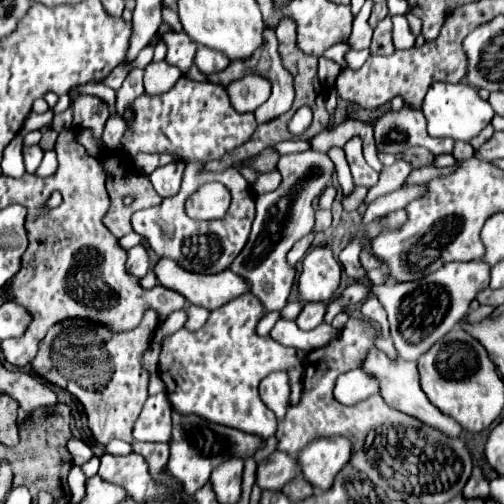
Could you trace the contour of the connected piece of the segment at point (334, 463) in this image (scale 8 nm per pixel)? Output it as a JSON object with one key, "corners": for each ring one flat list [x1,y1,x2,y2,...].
{"corners":[[324,437,306,445,296,459,312,487,326,491,330,489,336,473,350,461,350,449,352,443,344,437]]}

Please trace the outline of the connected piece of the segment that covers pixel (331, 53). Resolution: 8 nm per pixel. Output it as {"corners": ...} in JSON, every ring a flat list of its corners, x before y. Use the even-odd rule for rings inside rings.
{"corners":[[344,43,344,45,334,45,334,47,330,47,330,49,324,53,324,57,326,57,326,59,332,59,332,61,336,61,336,63,340,63,342,67,346,67,346,65,344,65,344,53,346,53,348,49,350,49,348,43]]}

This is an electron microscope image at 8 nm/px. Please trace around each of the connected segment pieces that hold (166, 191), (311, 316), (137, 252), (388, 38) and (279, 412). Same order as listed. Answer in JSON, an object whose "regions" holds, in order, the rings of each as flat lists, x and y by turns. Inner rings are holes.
{"regions":[[[170,163,164,167,158,167,152,175,150,175,150,183,156,189,156,193,160,197,174,197,180,191,180,181,182,181,182,171,184,165,182,163]],[[306,305,300,311,300,315,294,319,294,323,300,329,314,329,314,327,318,327,322,323,324,311,326,311,326,305]],[[136,245,128,251,128,259,126,259,126,269,128,273,132,273,134,277,144,277,150,269,150,263,148,263,148,253,142,245]],[[388,15,374,29,370,45,372,55,392,55,394,53,392,27,392,19]],[[270,373,260,383,260,397,262,401,276,413,278,419,284,417,288,399,290,399,290,387,288,387,288,375,286,373]]]}

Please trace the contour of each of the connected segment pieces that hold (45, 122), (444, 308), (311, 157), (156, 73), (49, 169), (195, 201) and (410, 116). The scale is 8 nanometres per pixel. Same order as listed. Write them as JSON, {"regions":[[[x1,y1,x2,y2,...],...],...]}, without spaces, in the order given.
{"regions":[[[46,111,44,115,30,113,20,133,22,133,22,135,26,135,26,133,30,133,30,131,38,131,38,129,42,129,42,127,48,127,48,125,52,123,52,117,54,117,54,113,52,113,52,111]],[[482,261,448,263,428,277,404,283,388,281,380,287,372,287,372,293,380,299,388,313,390,335,398,355,402,359,416,361,468,313,470,301,482,287,488,287,488,281,490,267]],[[308,149,304,153,284,155,280,159,278,171,282,175,282,187,266,195,256,195,256,219,252,223,250,239,244,251,230,265,230,269,250,283,250,293,256,295,264,305,264,315,280,311,286,305,296,277,296,271,286,263,286,253,302,235,306,235,312,229,312,201,330,185,332,171,334,163,326,153]],[[152,61,146,69,144,69,144,89,150,95,158,95,164,93,168,89,174,87,174,83,182,77,182,71,166,61]],[[44,157,44,159,42,159,42,163,40,163,40,167,38,167,38,171,36,171,36,175,40,175,40,177,52,175,52,173,56,171,56,167,58,167,56,157]],[[208,183,202,185,192,197,186,201,186,213,192,219,220,219,228,211,230,205,228,189,222,183]],[[406,105,398,113,384,113,374,125,374,137,376,147,386,153,402,153,404,149,416,145,432,151,434,155,454,151,452,139,428,137,424,115]]]}

